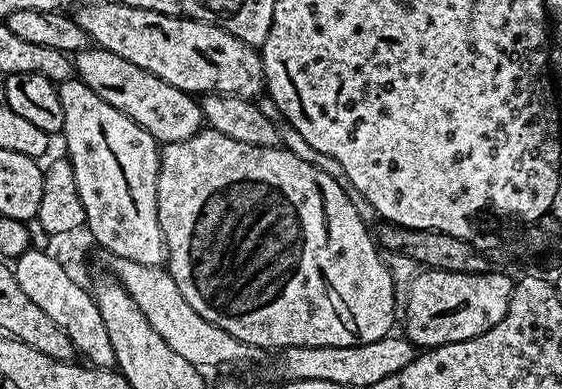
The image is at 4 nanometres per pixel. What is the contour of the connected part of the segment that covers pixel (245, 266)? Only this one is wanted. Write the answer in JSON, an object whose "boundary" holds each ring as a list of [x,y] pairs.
{"boundary":[[[212,129],[196,131],[187,141],[175,141],[164,144],[160,148],[161,164],[157,178],[157,216],[159,229],[165,238],[165,253],[169,276],[179,285],[179,293],[187,297],[187,305],[199,313],[199,317],[207,317],[211,325],[219,325],[219,329],[227,329],[231,337],[239,337],[239,341],[250,343],[253,347],[268,349],[297,346],[359,346],[371,341],[379,341],[394,330],[395,289],[391,285],[391,273],[387,269],[382,252],[371,234],[370,228],[355,213],[355,205],[347,201],[347,193],[327,177],[315,165],[307,165],[307,161],[299,161],[297,151],[284,151],[284,146],[260,147],[259,145],[243,145],[243,141],[231,141],[231,137],[223,137],[223,133]]]}

